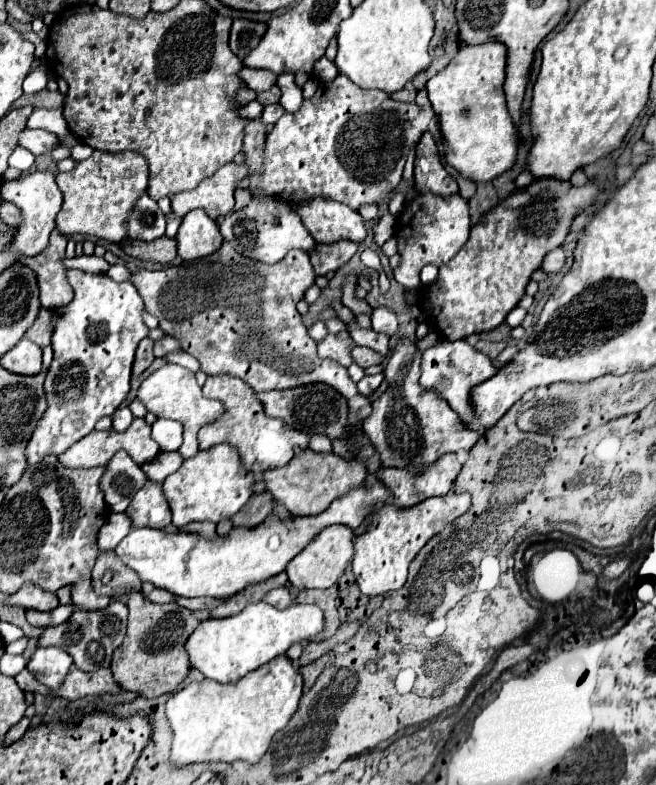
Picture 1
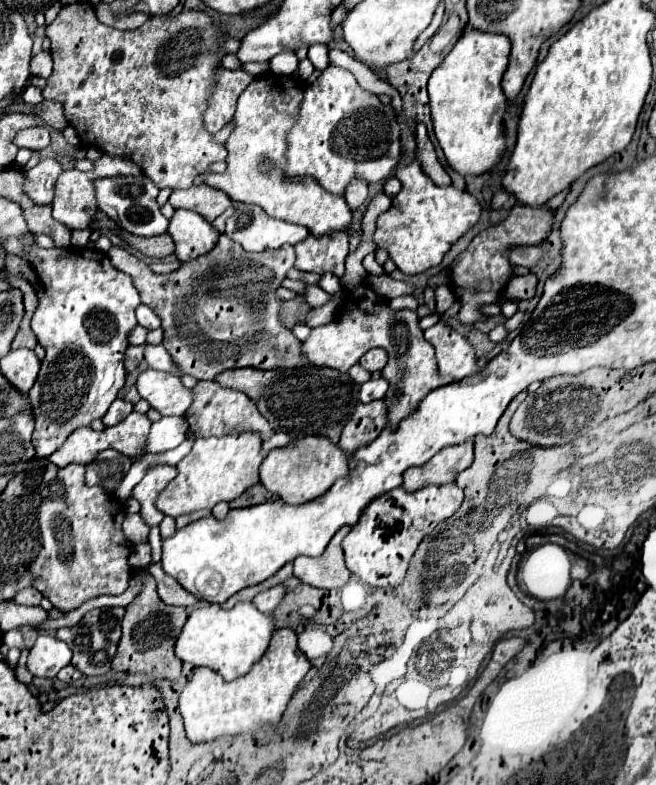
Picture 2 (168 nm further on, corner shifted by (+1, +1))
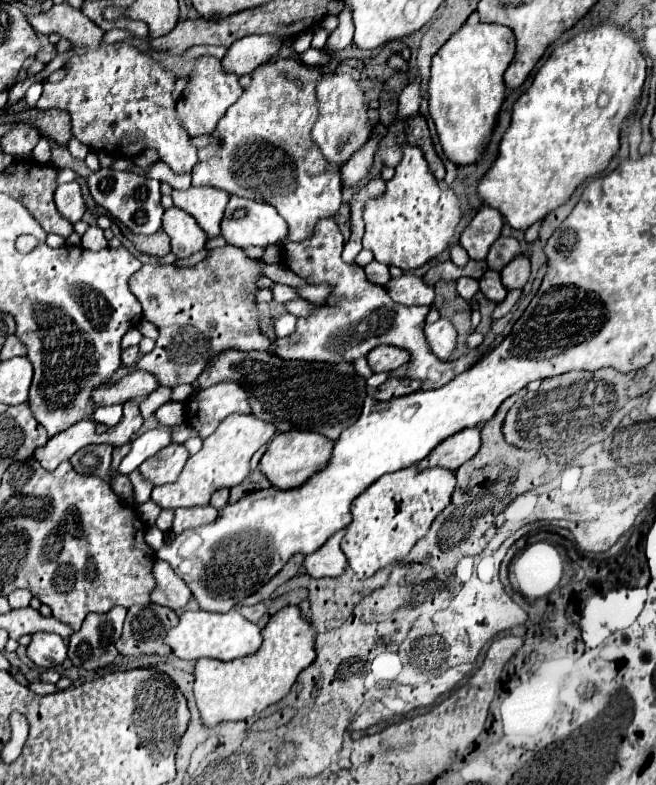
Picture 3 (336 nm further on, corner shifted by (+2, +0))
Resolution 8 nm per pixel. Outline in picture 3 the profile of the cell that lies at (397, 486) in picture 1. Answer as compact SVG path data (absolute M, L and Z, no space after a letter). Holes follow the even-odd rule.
M481 428L463 430L463 434L455 434L455 438L447 438L443 446L435 448L435 454L431 454L431 458L425 458L423 462L419 462L419 470L439 466L455 472L459 466L463 466L467 460L471 460L477 454L481 446L479 432Z

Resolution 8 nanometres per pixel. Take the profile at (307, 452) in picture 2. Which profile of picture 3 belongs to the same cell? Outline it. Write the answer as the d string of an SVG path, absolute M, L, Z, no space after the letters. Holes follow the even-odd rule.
M289 430L279 434L263 454L259 462L259 470L267 476L271 486L279 490L291 490L303 486L311 476L315 476L319 470L323 470L331 458L333 442L329 438L323 438L315 432L301 432L301 430Z

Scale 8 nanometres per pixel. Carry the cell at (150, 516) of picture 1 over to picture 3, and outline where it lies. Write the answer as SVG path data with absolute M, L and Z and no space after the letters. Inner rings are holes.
M171 444L171 446L167 446L167 450L161 450L153 458L145 460L139 466L139 472L145 480L153 482L153 486L163 486L163 484L177 480L187 458L189 458L189 454L181 444Z

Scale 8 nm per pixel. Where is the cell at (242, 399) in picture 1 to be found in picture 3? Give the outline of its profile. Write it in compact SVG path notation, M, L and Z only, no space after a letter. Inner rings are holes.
M221 382L197 390L187 400L185 420L193 430L197 430L199 438L207 438L231 414L251 414L247 392L237 382Z

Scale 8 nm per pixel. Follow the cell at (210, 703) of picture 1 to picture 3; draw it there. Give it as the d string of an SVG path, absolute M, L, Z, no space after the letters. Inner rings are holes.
M299 606L279 610L263 628L263 646L255 656L235 662L217 662L211 658L197 660L193 696L201 716L201 724L215 728L221 722L237 722L257 716L265 708L277 704L295 684L301 670L315 660L313 628L299 618Z

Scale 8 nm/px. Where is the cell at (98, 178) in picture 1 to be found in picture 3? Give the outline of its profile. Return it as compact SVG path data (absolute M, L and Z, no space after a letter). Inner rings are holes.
M77 182L57 186L55 206L57 206L59 214L63 218L67 218L71 224L79 222L85 214L85 202L83 202L83 196L81 196L81 186Z

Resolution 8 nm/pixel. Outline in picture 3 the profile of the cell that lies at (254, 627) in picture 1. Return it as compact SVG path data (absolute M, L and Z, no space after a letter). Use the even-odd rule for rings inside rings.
M231 608L225 614L213 614L205 610L183 612L181 620L175 628L171 628L165 636L165 642L173 648L173 654L181 660L199 660L199 658L215 658L221 662L231 662L249 654L255 654L261 648L261 628L247 620L239 610Z

